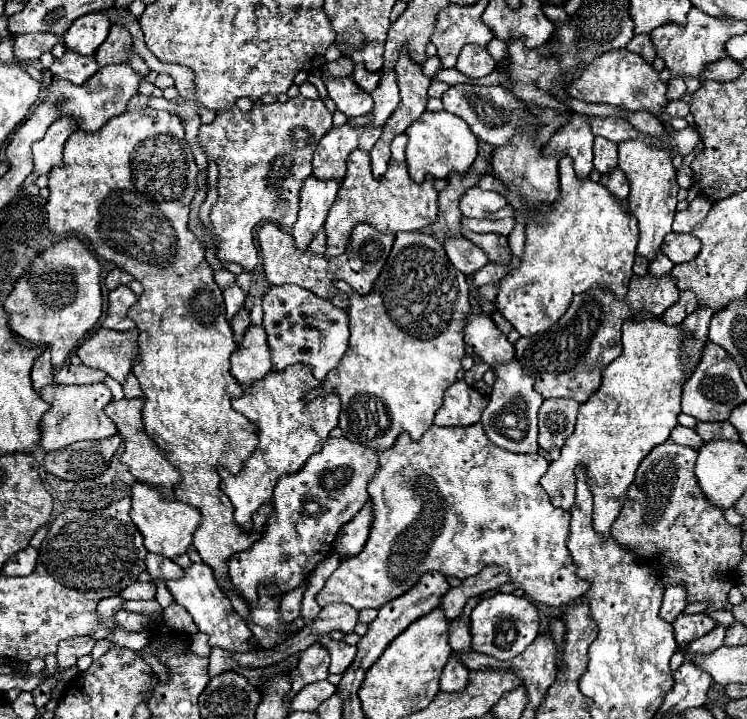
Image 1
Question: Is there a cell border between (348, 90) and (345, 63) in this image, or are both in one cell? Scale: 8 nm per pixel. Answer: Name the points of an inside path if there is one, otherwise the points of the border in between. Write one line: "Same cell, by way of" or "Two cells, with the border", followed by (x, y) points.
Two cells, with the border (324, 75), (333, 78), (353, 76)

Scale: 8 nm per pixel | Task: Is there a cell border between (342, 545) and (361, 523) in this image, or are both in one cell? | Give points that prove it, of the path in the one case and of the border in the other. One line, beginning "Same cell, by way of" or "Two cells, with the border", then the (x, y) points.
Same cell, by way of (355, 541)

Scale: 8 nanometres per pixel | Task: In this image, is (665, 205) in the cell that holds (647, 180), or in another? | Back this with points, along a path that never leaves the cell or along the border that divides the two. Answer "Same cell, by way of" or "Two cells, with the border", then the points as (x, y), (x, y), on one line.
Same cell, by way of (656, 199), (659, 209)

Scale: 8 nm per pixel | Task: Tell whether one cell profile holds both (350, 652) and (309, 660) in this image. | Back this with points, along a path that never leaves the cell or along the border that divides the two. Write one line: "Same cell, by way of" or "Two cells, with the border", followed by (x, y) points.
Two cells, with the border (318, 642), (320, 642), (329, 651), (331, 657), (329, 673)

